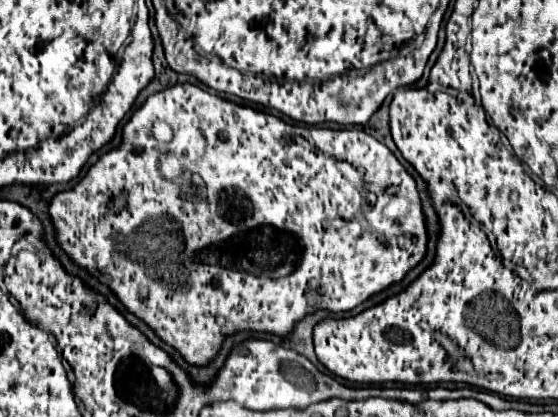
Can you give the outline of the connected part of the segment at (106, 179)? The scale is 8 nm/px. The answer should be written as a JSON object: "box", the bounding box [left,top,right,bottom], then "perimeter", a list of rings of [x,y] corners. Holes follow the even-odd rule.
{"box":[48,83,428,367],"perimeter":[[[190,83],[174,85],[150,95],[134,111],[130,121],[124,125],[122,143],[110,149],[108,153],[104,153],[86,171],[86,175],[80,179],[80,183],[74,189],[56,193],[54,199],[50,201],[48,213],[54,225],[56,243],[70,257],[70,261],[86,269],[100,283],[104,283],[130,313],[142,319],[158,335],[158,339],[174,347],[188,365],[196,365],[196,367],[206,367],[208,363],[212,363],[228,335],[254,331],[254,333],[272,333],[278,337],[288,337],[294,331],[296,323],[304,319],[304,315],[314,313],[316,309],[326,309],[330,313],[346,313],[354,309],[358,303],[380,293],[382,289],[388,289],[392,283],[400,283],[410,269],[422,263],[428,247],[426,217],[420,205],[416,181],[384,143],[380,143],[378,139],[370,137],[364,131],[354,131],[354,129],[342,131],[342,129],[290,125],[276,115],[262,113],[252,107],[244,107],[244,105],[220,99],[218,95],[212,95]],[[158,119],[172,123],[174,139],[170,143],[158,143],[152,137],[150,129],[152,129],[152,123]],[[344,165],[354,167],[364,175],[370,191],[368,197],[356,189],[352,175],[342,173]],[[388,187],[394,187],[396,195],[404,195],[414,203],[408,217],[390,219],[382,213],[384,207],[388,205],[388,193],[386,193]]]}

